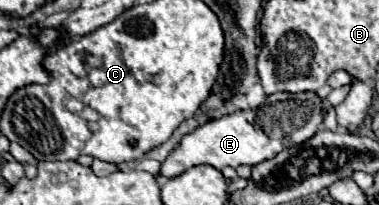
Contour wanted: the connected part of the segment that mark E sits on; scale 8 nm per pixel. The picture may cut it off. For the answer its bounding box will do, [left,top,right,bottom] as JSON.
[160,93,322,179]

